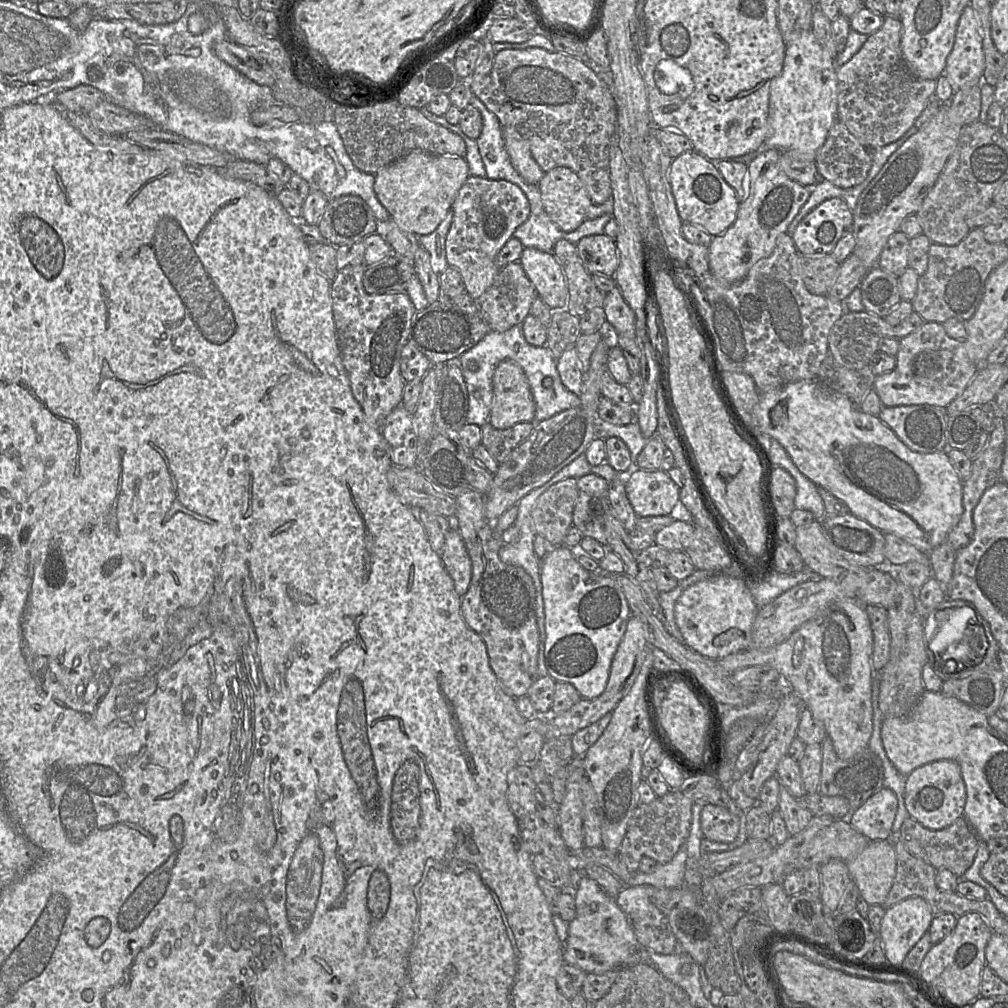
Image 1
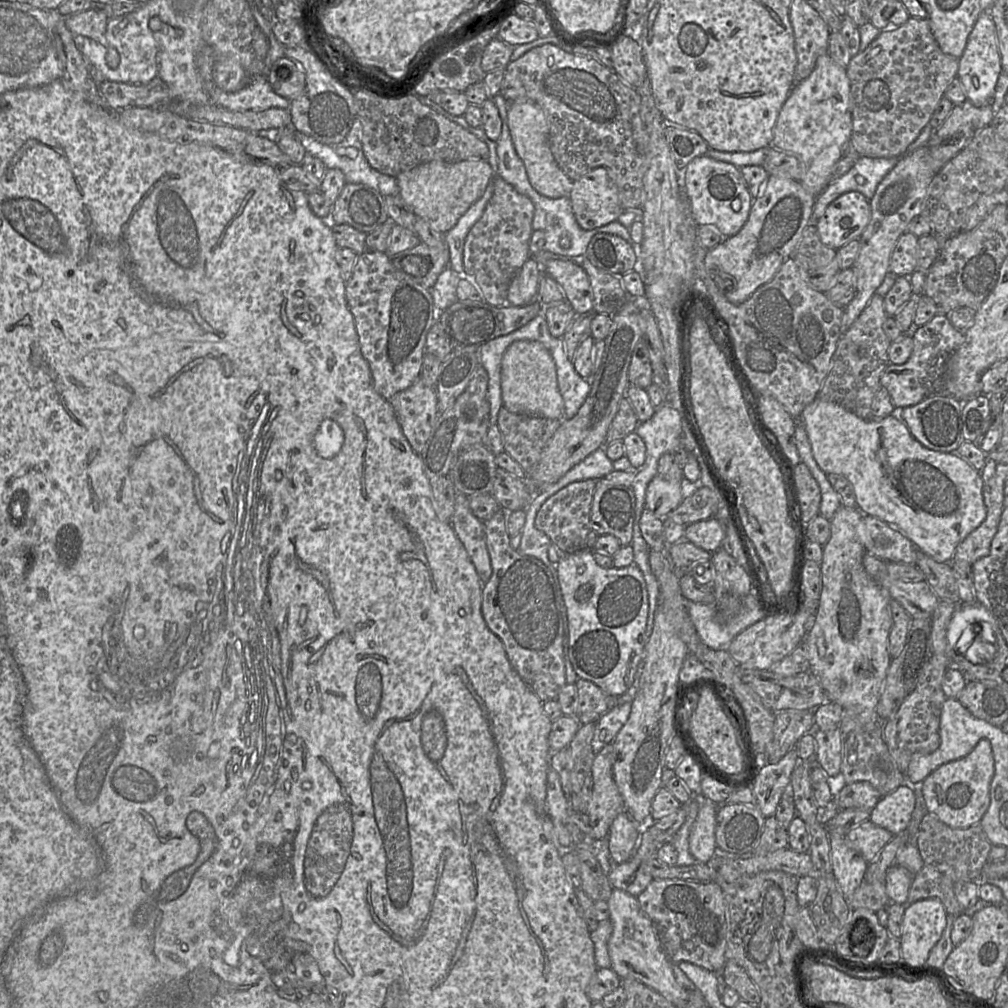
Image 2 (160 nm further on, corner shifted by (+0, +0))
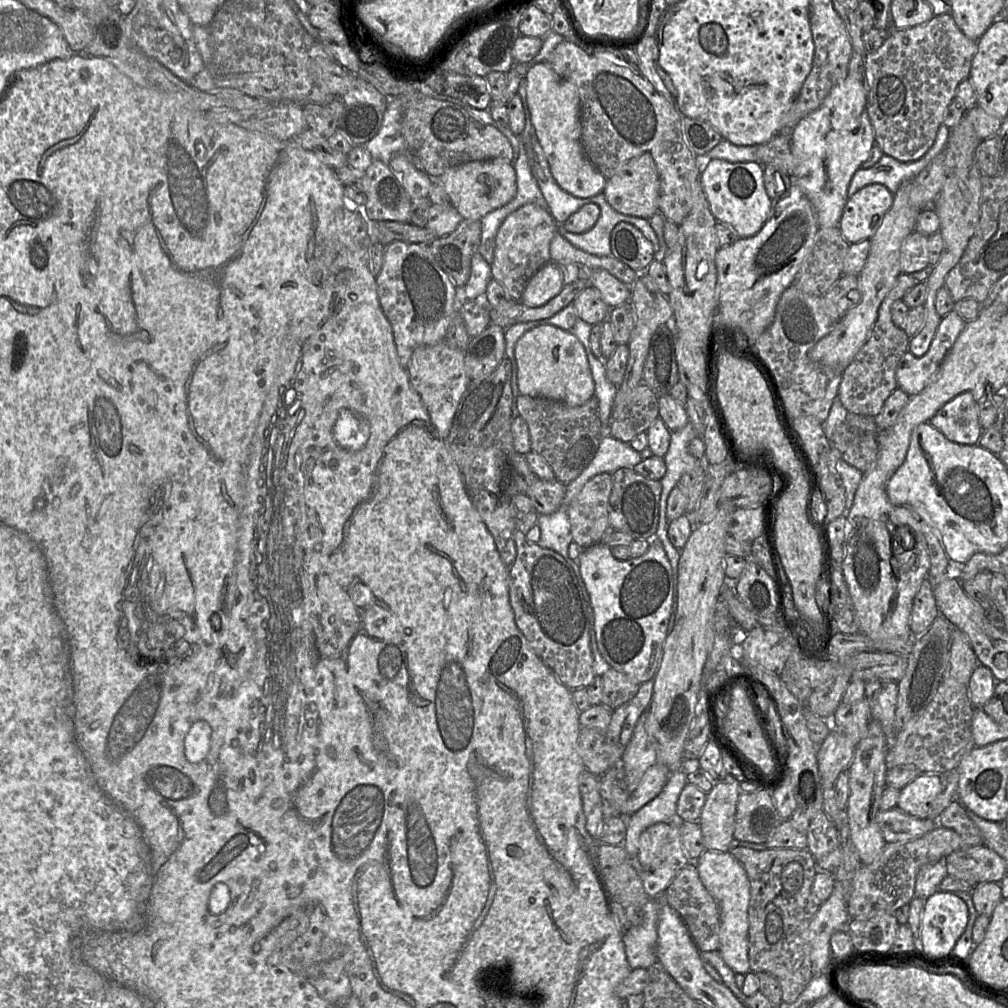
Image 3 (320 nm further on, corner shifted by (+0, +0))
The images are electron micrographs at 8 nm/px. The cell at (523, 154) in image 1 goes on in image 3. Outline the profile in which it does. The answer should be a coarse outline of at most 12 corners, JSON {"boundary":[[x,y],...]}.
{"boundary":[[530,64],[526,119],[557,184],[578,198],[607,178],[581,143],[576,86]]}

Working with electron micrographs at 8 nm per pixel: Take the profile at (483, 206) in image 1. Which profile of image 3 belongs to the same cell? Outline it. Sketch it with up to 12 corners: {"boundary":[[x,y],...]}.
{"boundary":[[525,204],[501,224],[491,272],[520,301],[558,223]]}

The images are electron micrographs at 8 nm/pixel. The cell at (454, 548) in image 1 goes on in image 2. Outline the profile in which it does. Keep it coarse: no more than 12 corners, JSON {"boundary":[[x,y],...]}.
{"boundary":[[458,494],[451,525],[482,582],[491,577],[484,521]]}

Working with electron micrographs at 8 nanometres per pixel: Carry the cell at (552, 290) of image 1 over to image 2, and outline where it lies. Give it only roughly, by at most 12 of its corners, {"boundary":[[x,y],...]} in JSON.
{"boundary":[[571,259],[547,260],[553,278],[577,315],[593,309],[586,271]]}

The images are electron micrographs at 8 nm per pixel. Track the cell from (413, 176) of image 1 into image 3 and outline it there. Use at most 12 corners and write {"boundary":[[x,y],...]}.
{"boundary":[[509,160],[449,168],[439,179],[464,220],[480,220],[517,193]]}

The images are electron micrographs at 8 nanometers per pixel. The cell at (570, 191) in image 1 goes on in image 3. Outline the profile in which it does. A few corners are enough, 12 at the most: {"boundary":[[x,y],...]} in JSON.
{"boundary":[[644,153],[607,178],[602,194],[621,214],[658,213],[660,179]]}

